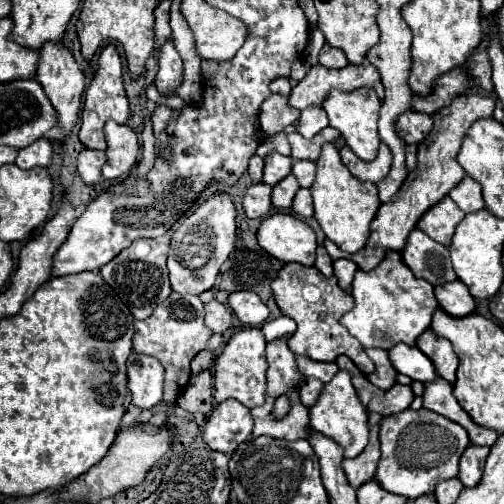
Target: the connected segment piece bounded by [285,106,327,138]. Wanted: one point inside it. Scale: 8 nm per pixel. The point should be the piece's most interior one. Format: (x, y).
(314, 118)

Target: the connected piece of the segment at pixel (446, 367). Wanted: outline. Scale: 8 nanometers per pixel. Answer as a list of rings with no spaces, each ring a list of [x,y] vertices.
[[[425,330],[419,338],[417,338],[417,348],[433,362],[437,374],[447,380],[449,384],[455,382],[455,370],[459,360],[455,358],[455,352],[451,350],[451,342],[447,342],[445,338],[437,338],[431,330]]]

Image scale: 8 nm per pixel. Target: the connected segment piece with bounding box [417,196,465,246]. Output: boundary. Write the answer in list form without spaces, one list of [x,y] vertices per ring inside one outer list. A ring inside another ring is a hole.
[[[445,196],[439,206],[431,206],[417,222],[417,228],[423,230],[429,238],[433,238],[435,242],[441,242],[443,246],[449,246],[451,236],[455,232],[455,226],[459,224],[459,220],[463,220],[463,212],[459,210],[459,206],[455,206],[455,202]]]

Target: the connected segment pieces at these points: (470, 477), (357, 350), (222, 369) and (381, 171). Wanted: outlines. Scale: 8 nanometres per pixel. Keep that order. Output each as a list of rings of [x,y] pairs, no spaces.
[[[475,444],[467,446],[459,462],[459,480],[463,482],[463,486],[477,486],[477,482],[483,476],[483,466],[487,456],[489,456],[489,448]]]
[[[287,262],[271,282],[271,290],[279,310],[297,322],[297,332],[287,342],[293,354],[305,354],[319,362],[333,362],[337,356],[345,354],[363,374],[371,374],[371,370],[375,370],[375,364],[365,354],[363,346],[339,324],[339,318],[351,310],[353,298],[349,292],[339,288],[335,276],[323,278],[315,266],[305,268],[297,262]]]
[[[247,328],[235,332],[225,344],[223,352],[215,358],[215,400],[223,402],[229,398],[239,400],[247,408],[265,404],[265,338],[259,328]]]
[[[381,142],[381,148],[379,148],[377,158],[371,160],[371,162],[365,162],[365,160],[357,158],[357,156],[351,152],[349,146],[345,146],[345,148],[341,150],[341,160],[343,160],[343,164],[349,168],[349,172],[351,172],[355,178],[359,178],[359,180],[363,180],[363,182],[379,182],[379,180],[383,180],[383,178],[387,176],[389,168],[391,168],[393,154],[391,154],[389,146]]]

